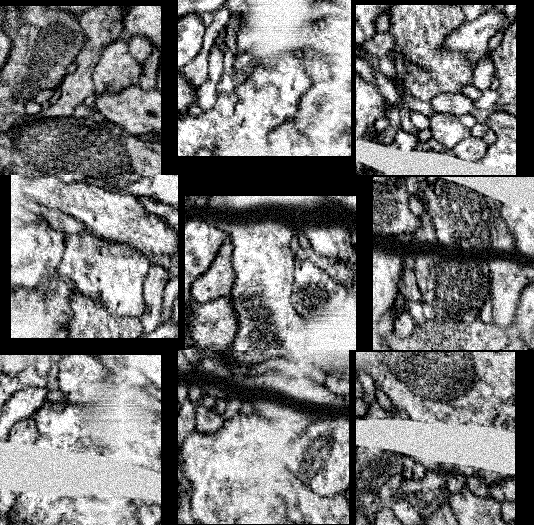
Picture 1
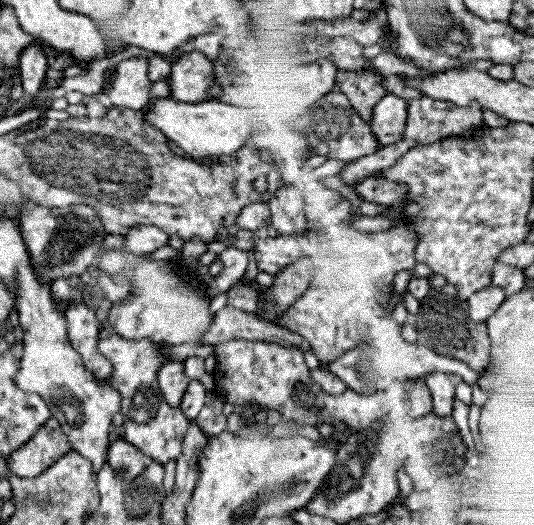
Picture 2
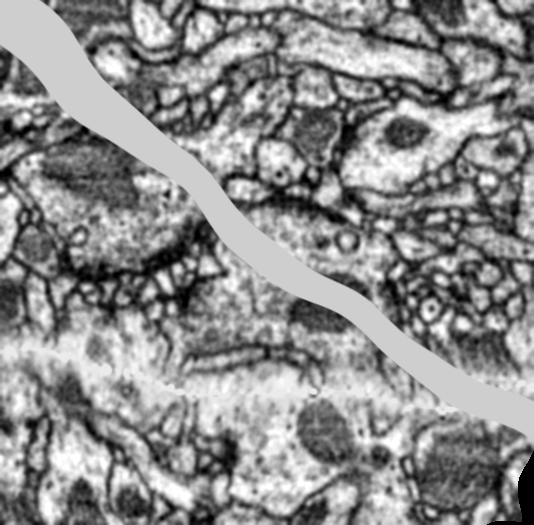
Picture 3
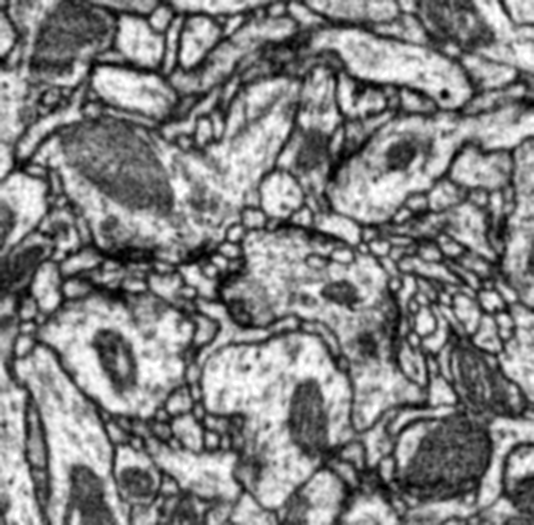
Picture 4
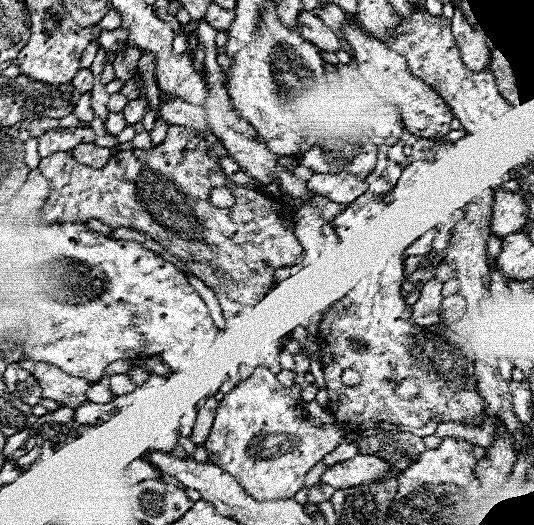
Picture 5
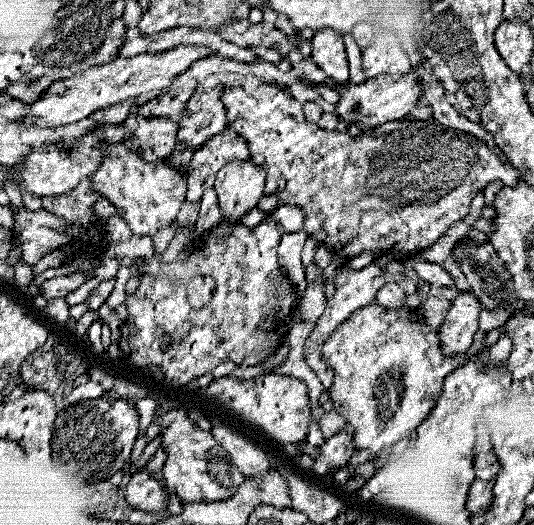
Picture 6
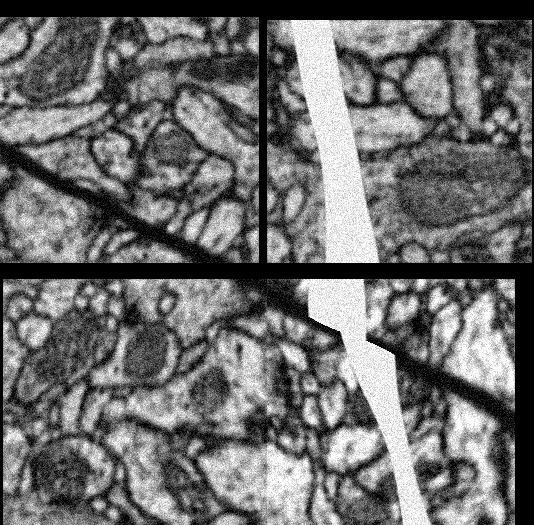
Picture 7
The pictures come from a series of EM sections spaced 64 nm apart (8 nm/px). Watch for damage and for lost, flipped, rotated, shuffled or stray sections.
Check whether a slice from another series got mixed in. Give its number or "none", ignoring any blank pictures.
none

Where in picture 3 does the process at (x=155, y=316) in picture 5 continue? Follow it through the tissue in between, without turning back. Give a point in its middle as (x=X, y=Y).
(x=299, y=431)

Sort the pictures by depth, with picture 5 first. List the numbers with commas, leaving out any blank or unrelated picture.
5, 3, 4, 6, 1, 7, 2

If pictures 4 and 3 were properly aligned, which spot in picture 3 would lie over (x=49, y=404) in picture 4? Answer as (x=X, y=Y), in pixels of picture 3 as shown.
(x=62, y=421)

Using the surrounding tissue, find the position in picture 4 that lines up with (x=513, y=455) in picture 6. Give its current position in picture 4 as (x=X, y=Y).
(x=10, y=447)

